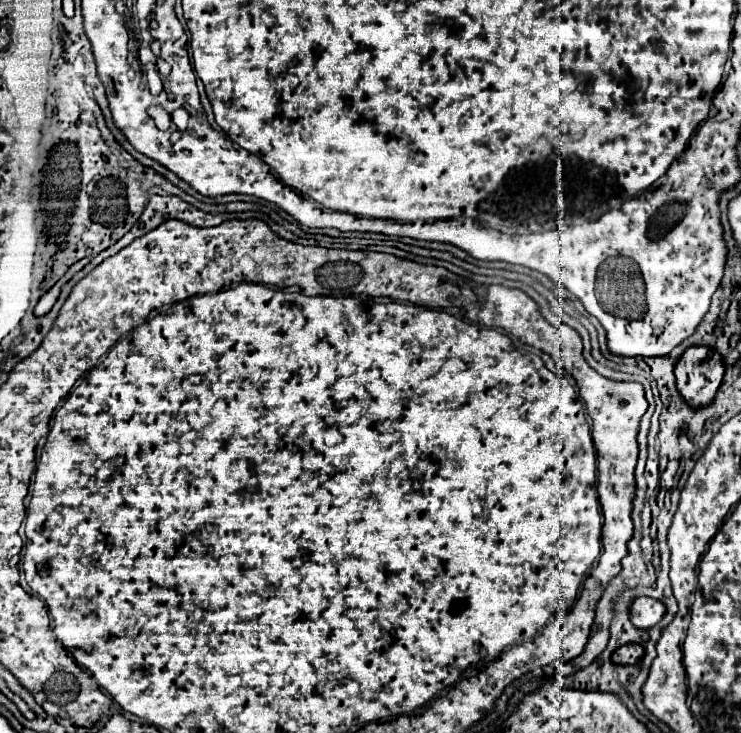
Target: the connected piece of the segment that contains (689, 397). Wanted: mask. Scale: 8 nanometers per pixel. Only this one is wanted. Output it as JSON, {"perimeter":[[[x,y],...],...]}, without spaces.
{"perimeter":[[[706,345],[690,347],[676,363],[678,391],[690,407],[708,405],[724,377],[722,355]]]}

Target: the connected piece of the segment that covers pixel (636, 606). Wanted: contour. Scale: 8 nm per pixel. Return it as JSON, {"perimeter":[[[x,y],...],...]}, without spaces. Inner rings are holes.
{"perimeter":[[[636,597],[630,605],[630,621],[638,629],[648,629],[656,625],[664,613],[666,613],[666,607],[652,597]]]}

